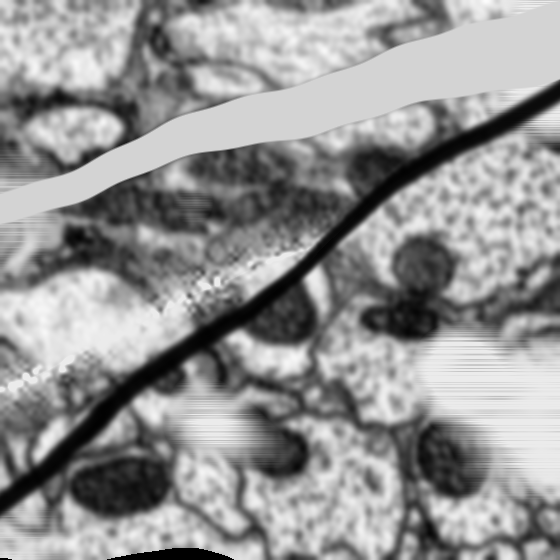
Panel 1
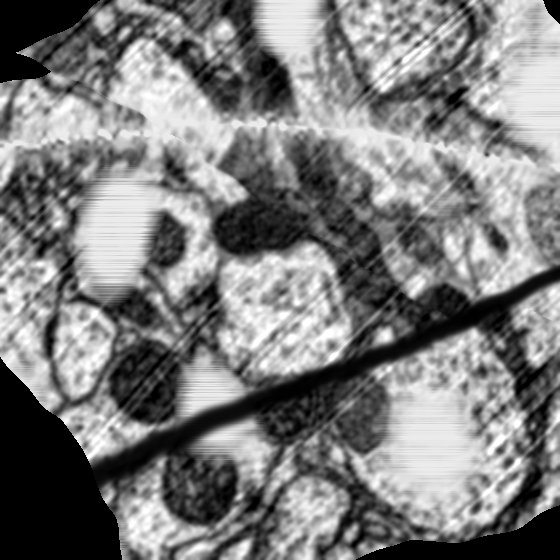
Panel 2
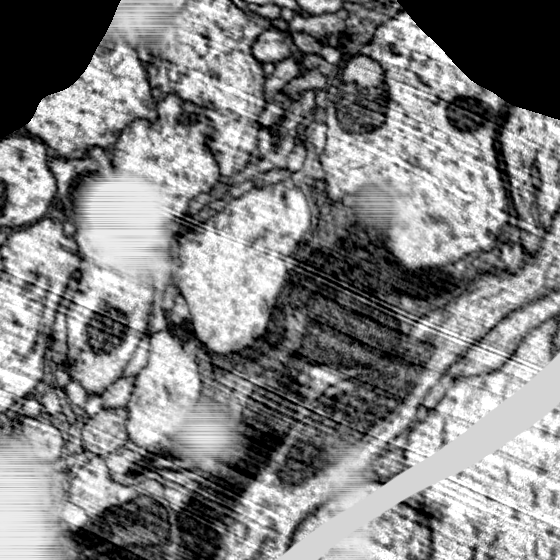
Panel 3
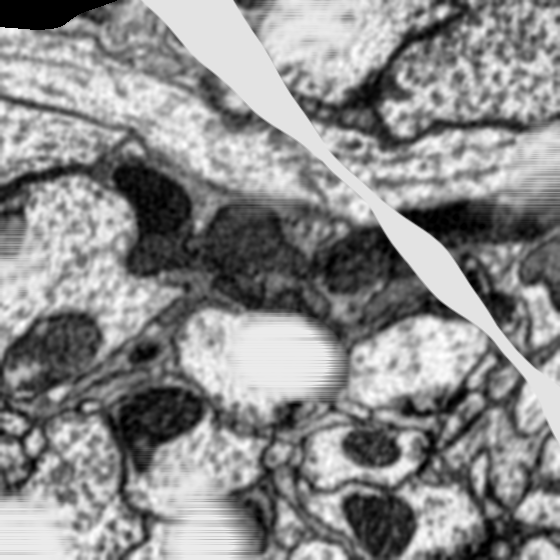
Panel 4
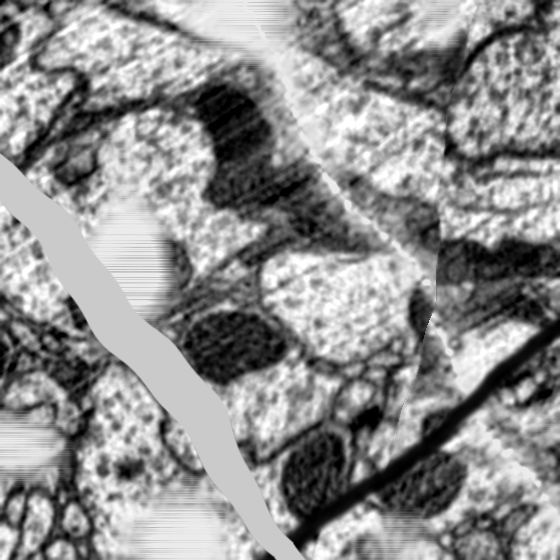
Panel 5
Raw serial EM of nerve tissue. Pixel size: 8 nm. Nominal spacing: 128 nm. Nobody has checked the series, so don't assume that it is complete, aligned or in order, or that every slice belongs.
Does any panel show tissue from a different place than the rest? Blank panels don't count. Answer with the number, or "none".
none

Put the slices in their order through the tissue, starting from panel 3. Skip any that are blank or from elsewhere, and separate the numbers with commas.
3, 4, 5, 2, 1

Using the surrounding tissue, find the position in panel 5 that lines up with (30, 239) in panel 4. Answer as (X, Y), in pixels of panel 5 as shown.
(101, 177)

